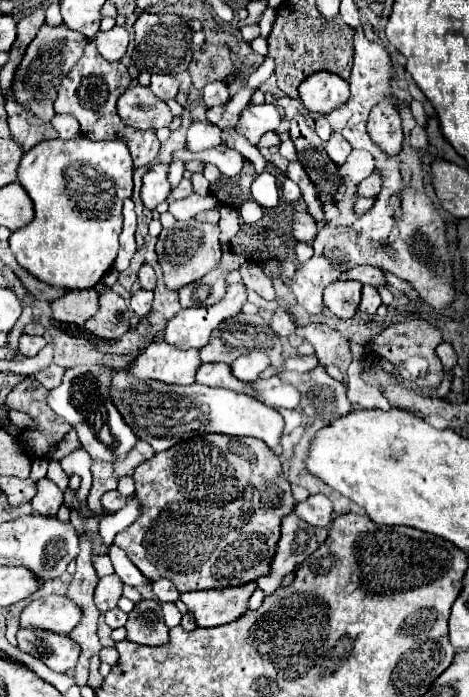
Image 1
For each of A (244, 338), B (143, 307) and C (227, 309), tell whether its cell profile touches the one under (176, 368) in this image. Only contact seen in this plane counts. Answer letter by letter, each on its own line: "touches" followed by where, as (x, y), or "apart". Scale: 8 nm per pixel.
A: touches (199, 356)
B: apart
C: touches (179, 347)

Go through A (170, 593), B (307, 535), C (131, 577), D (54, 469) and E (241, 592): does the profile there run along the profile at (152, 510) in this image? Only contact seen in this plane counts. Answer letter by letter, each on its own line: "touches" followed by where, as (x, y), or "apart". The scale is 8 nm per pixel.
A: touches (170, 580)
B: touches (275, 546)
C: touches (131, 561)
D: apart
E: touches (218, 587)

